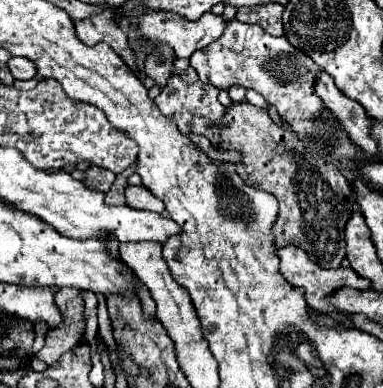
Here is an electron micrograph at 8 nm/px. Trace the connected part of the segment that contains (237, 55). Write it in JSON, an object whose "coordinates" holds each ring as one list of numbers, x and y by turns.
{"coordinates":[[235,19,227,23,225,33,215,43,191,55,191,67,203,83,215,85,223,91,229,91,233,85,257,91,279,111,279,117,287,121,301,139,315,137,321,131,325,107,321,97,315,93,315,73,321,73,321,67,315,65,315,61,311,61,311,57,303,51,295,49,285,37,273,37,259,25]]}

